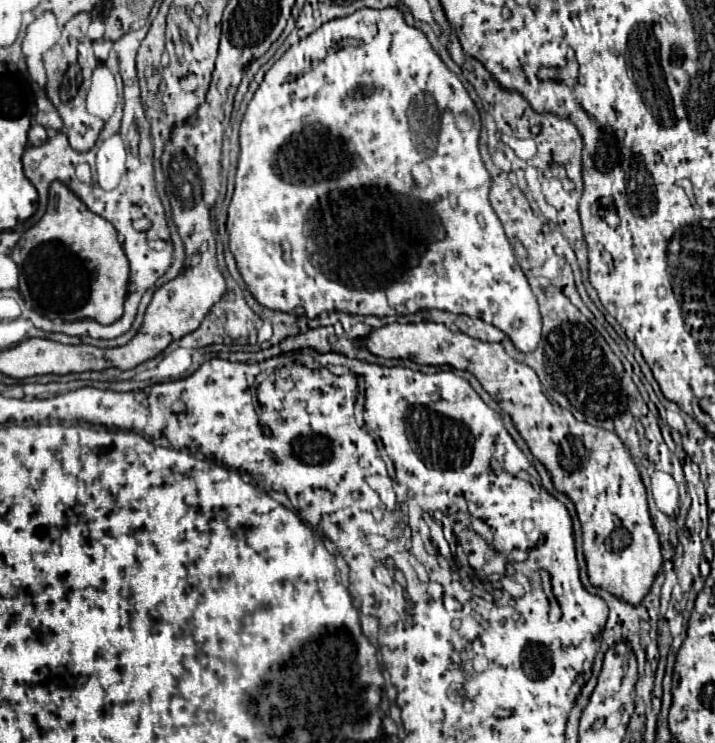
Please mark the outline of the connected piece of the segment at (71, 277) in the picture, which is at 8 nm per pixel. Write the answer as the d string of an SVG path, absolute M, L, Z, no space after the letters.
M53 182L45 216L27 230L11 252L19 266L19 292L41 316L51 320L97 320L113 324L123 316L129 262L113 224L91 212L65 184Z

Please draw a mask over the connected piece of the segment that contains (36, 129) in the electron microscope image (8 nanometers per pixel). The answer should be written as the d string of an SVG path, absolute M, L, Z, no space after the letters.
M33 124L31 130L29 130L29 144L31 146L41 146L43 142L47 142L47 132L43 126L39 124Z

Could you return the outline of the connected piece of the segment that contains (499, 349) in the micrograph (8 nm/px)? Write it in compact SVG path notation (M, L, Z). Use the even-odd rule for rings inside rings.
M429 320L419 324L387 324L371 330L361 346L381 358L415 358L417 364L449 364L471 372L491 398L499 400L501 410L511 414L533 456L549 470L555 488L573 500L583 528L583 552L591 584L621 596L629 604L643 600L663 558L649 518L641 474L617 434L578 421L569 410L545 396L535 370L515 362L501 344L451 332L445 324Z

